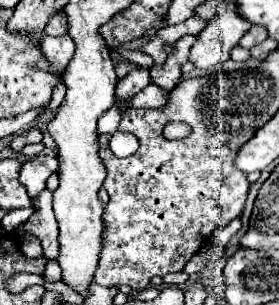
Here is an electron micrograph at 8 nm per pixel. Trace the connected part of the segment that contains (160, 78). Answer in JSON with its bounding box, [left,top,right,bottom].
[150,35,196,91]

